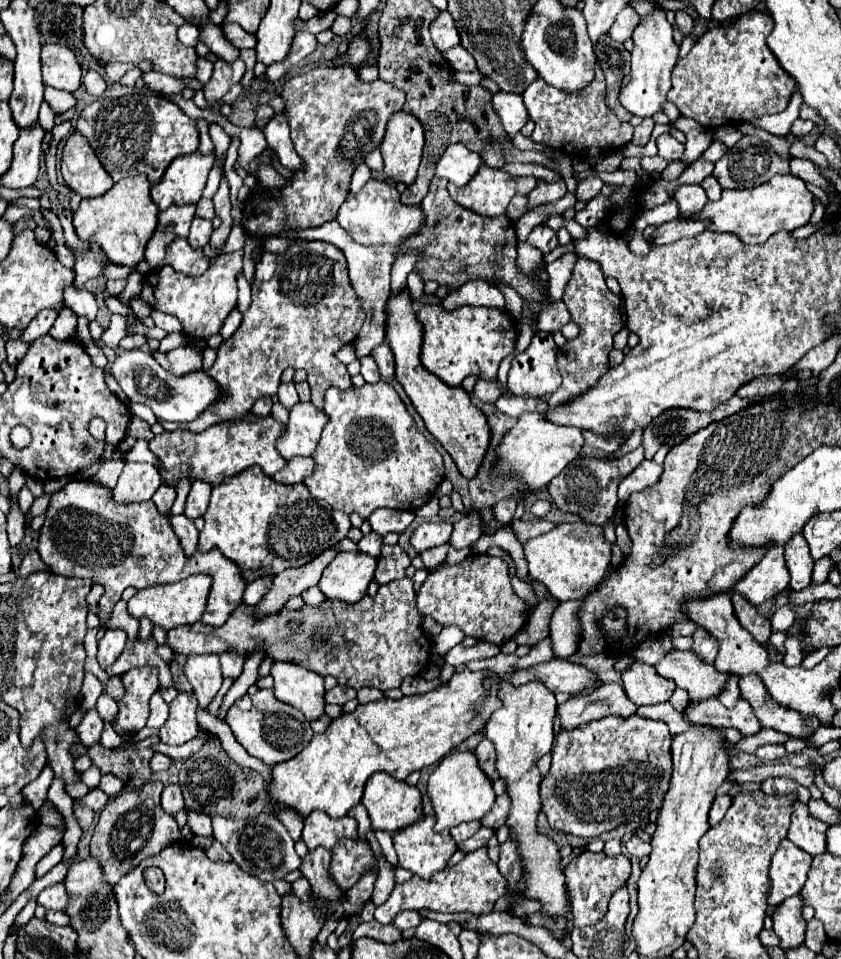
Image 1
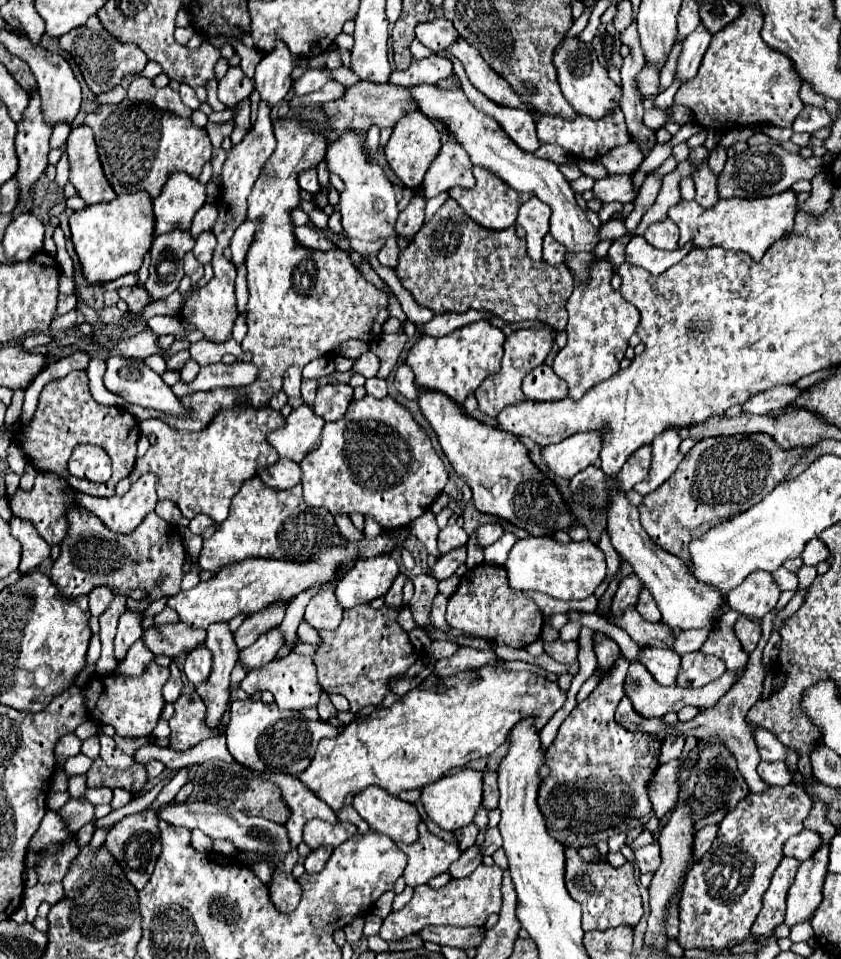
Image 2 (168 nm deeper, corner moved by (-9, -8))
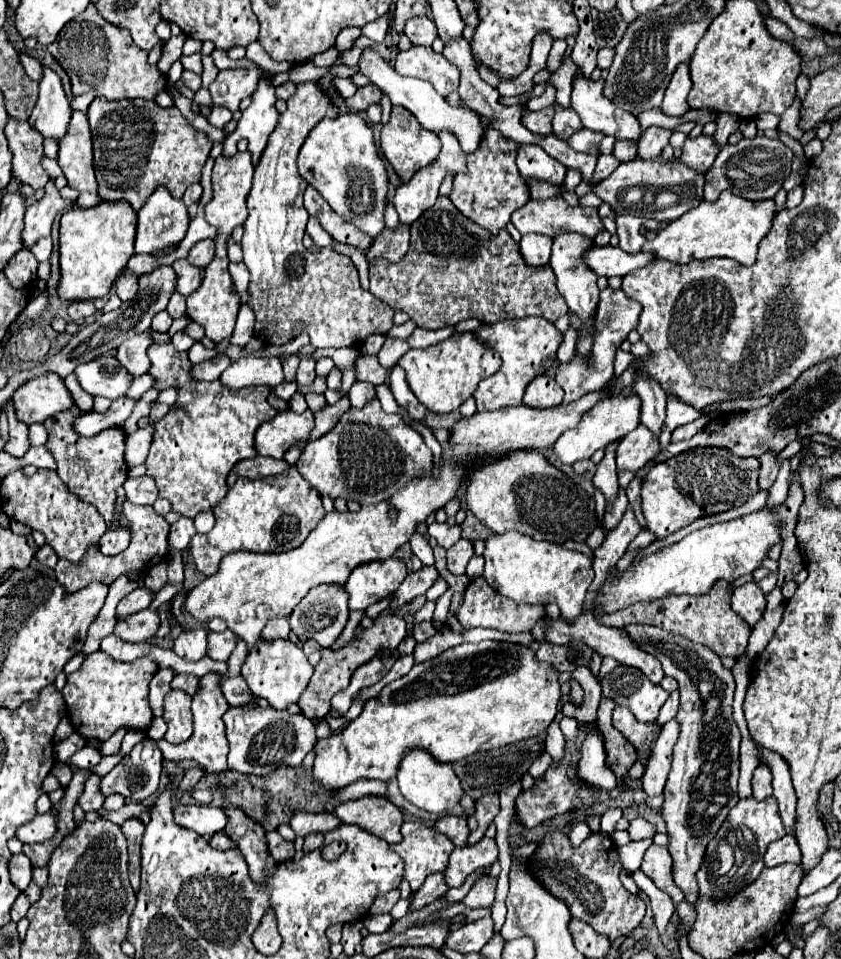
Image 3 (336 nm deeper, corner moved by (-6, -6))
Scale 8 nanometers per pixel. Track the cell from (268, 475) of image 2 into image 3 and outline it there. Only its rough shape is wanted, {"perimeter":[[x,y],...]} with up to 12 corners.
{"perimeter":[[253,457],[229,473],[229,487],[239,479],[265,479],[285,473],[283,459]]}

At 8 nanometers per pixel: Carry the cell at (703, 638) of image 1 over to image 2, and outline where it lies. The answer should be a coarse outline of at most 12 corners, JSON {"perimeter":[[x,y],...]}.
{"perimeter":[[702,651],[680,659],[676,685],[702,687],[726,667]]}

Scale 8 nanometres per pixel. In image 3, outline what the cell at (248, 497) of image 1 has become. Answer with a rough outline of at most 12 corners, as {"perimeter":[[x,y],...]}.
{"perimeter":[[297,469],[237,479],[191,539],[197,571],[283,553],[325,517]]}

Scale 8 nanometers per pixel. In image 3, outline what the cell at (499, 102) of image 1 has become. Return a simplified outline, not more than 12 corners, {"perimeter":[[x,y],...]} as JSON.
{"perimeter":[[539,145],[517,147],[517,169],[561,185],[567,167]]}

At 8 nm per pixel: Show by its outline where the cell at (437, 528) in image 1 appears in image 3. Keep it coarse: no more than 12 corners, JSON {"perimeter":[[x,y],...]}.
{"perimeter":[[447,523],[429,525],[429,535],[443,549],[461,539],[461,527]]}

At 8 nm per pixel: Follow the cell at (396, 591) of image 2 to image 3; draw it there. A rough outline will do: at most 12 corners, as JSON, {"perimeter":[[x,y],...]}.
{"perimeter":[[387,609],[359,641],[321,647],[321,661],[299,699],[305,717],[321,719],[351,673],[381,649],[397,649],[405,619]]}

